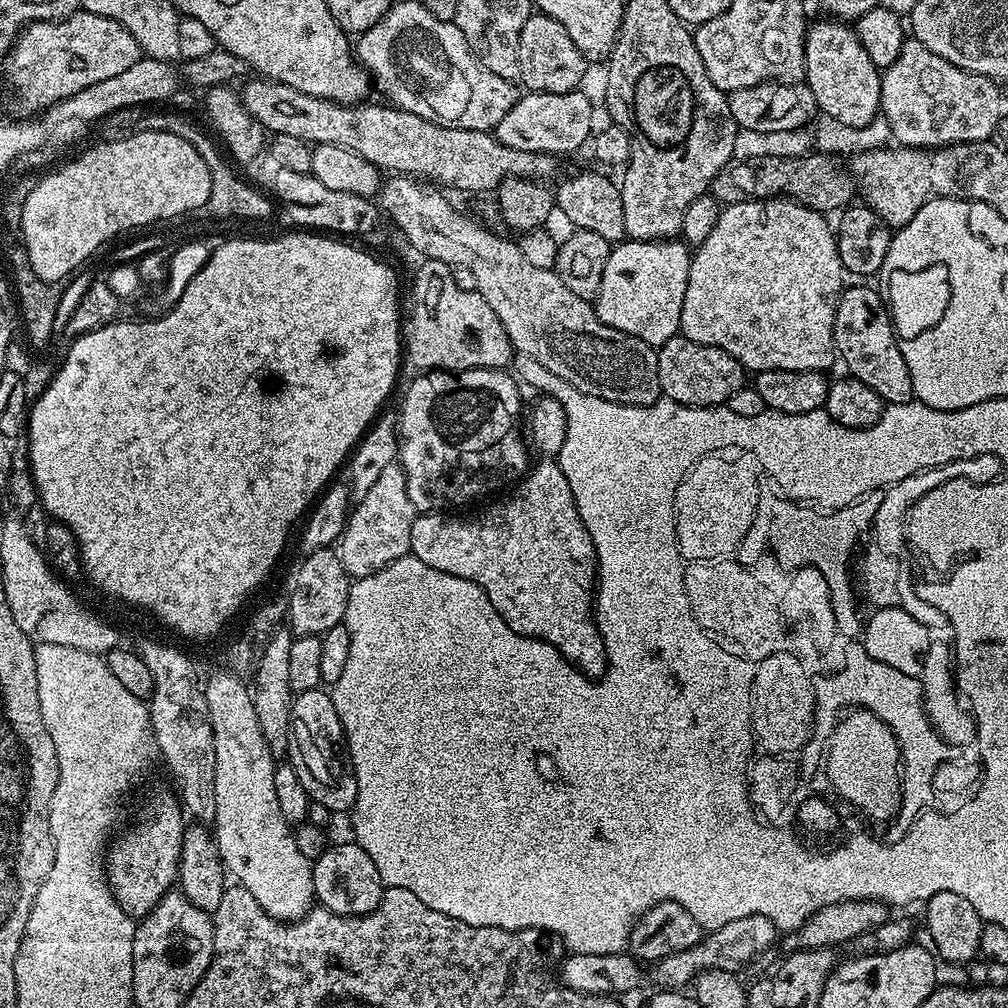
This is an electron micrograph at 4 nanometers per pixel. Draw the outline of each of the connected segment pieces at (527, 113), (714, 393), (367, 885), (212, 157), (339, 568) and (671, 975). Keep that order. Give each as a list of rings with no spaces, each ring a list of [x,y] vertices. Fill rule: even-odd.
[[[579,90],[566,94],[550,94],[549,92],[528,92],[521,95],[516,105],[502,118],[502,122],[494,129],[497,140],[514,150],[530,150],[531,152],[576,152],[589,143],[592,136],[590,128],[591,104],[586,95]]]
[[[679,334],[659,345],[656,357],[661,393],[669,400],[689,404],[692,408],[727,405],[728,399],[746,384],[746,370],[733,356],[720,348],[699,344]]]
[[[355,842],[333,843],[312,865],[314,890],[319,907],[329,908],[339,916],[366,916],[373,912],[384,896],[385,884],[380,880],[374,858]]]
[[[156,112],[154,114],[146,114],[133,121],[124,119],[124,116],[112,116],[105,119],[100,128],[102,132],[99,136],[101,141],[124,141],[126,137],[137,136],[142,132],[164,132],[174,133],[178,137],[189,140],[191,145],[197,150],[199,156],[207,164],[207,169],[210,170],[211,176],[211,192],[210,198],[207,199],[205,206],[212,208],[212,204],[220,204],[220,214],[224,220],[231,218],[244,218],[246,220],[258,220],[268,217],[272,212],[273,201],[263,195],[257,187],[254,187],[247,179],[242,180],[238,175],[234,174],[233,170],[228,166],[229,161],[220,156],[215,144],[206,138],[200,131],[195,130],[191,120],[174,112]]]
[[[323,548],[307,553],[300,564],[300,573],[292,580],[292,590],[287,593],[289,610],[287,623],[293,637],[319,636],[338,626],[346,614],[350,577],[340,561],[339,551]]]
[[[762,914],[738,918],[734,922],[728,922],[726,926],[709,931],[693,948],[655,961],[651,965],[652,980],[657,984],[655,986],[657,989],[680,990],[685,987],[683,984],[691,985],[699,973],[708,968],[736,974],[747,960],[754,959],[759,952],[766,951],[772,943],[775,945],[777,940],[778,930],[770,918]]]

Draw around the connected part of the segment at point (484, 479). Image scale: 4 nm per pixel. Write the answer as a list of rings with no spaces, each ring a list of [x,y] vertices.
[[[467,368],[465,372],[455,374],[447,370],[428,370],[417,376],[420,377],[405,390],[404,402],[400,406],[400,412],[398,411],[398,435],[400,437],[398,463],[406,474],[406,488],[410,494],[410,502],[416,507],[417,513],[440,514],[445,510],[456,510],[452,508],[460,508],[463,504],[470,503],[475,496],[484,496],[491,488],[498,487],[503,482],[504,476],[520,478],[529,471],[530,459],[528,460],[527,454],[524,453],[524,444],[516,440],[516,432],[512,429],[512,423],[520,416],[521,385],[515,375],[499,368]]]

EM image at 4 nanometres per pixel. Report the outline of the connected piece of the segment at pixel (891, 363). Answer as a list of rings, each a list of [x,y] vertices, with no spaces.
[[[845,287],[836,302],[836,317],[834,318],[834,342],[839,359],[844,359],[847,375],[858,378],[858,382],[866,382],[874,394],[878,394],[884,400],[885,405],[905,404],[914,397],[912,383],[910,382],[910,370],[906,370],[906,358],[902,358],[902,350],[896,341],[896,329],[892,326],[892,318],[888,311],[885,297],[879,291],[872,288]]]

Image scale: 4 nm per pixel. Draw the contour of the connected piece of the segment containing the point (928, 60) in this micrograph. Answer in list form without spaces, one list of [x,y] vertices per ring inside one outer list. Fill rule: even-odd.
[[[915,38],[905,39],[902,54],[889,68],[883,69],[880,78],[880,110],[882,120],[888,123],[897,145],[905,148],[943,148],[945,144],[965,144],[968,140],[989,139],[999,129],[1002,119],[1000,113],[1000,92],[995,80],[987,80],[965,68],[938,58],[934,50],[926,50],[922,42]]]

